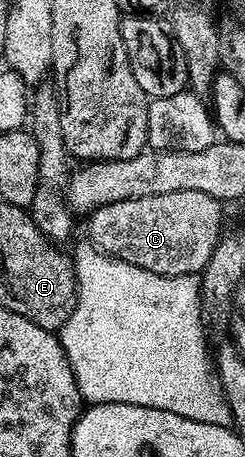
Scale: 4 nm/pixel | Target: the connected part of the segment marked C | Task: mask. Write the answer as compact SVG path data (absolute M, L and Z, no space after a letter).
M169 191L165 195L134 197L102 205L93 210L86 218L88 233L86 236L102 253L121 259L125 263L133 263L145 271L153 271L162 277L176 277L190 273L199 275L209 263L224 232L223 209L224 206L217 198L205 195L205 191Z

